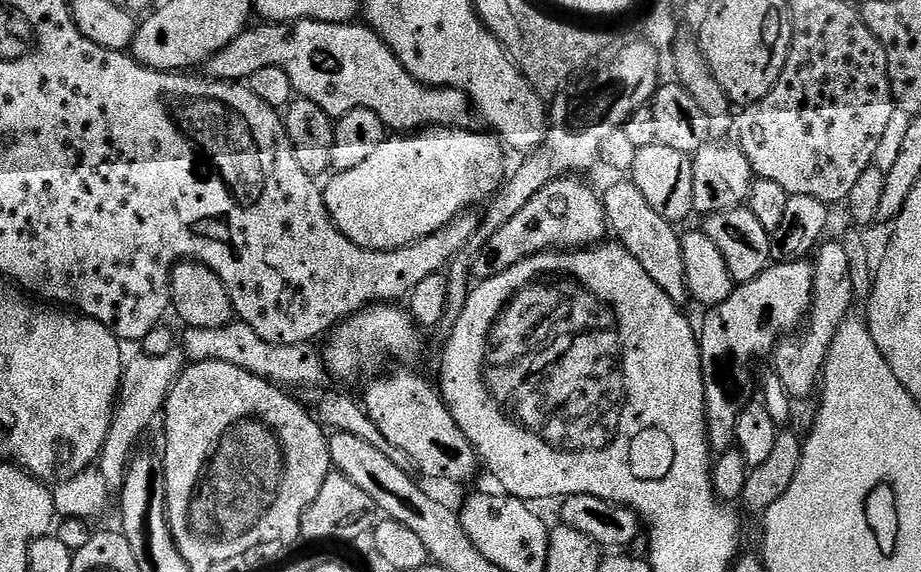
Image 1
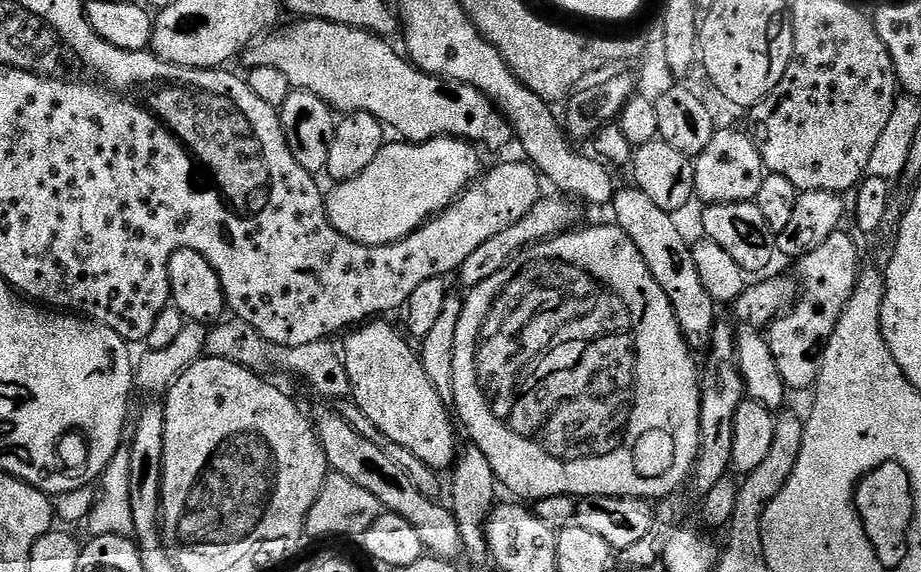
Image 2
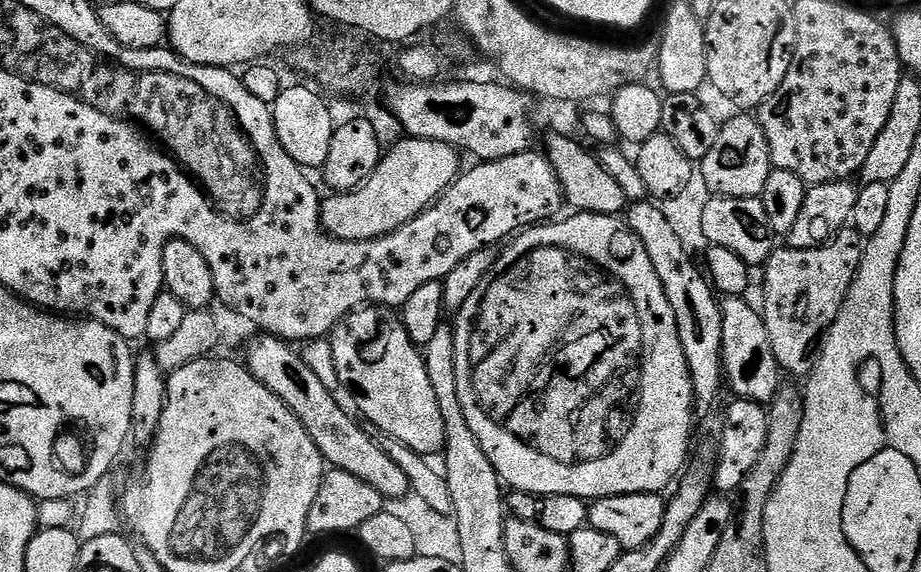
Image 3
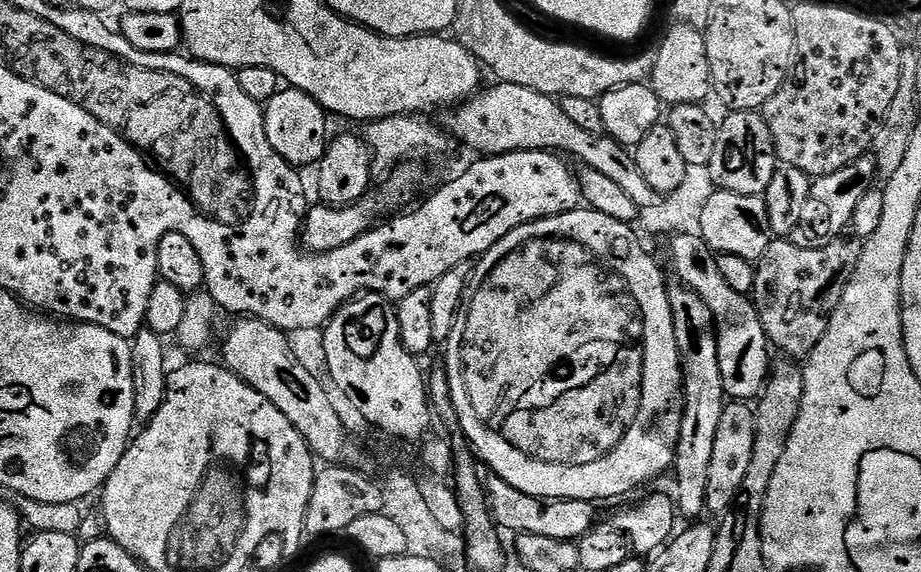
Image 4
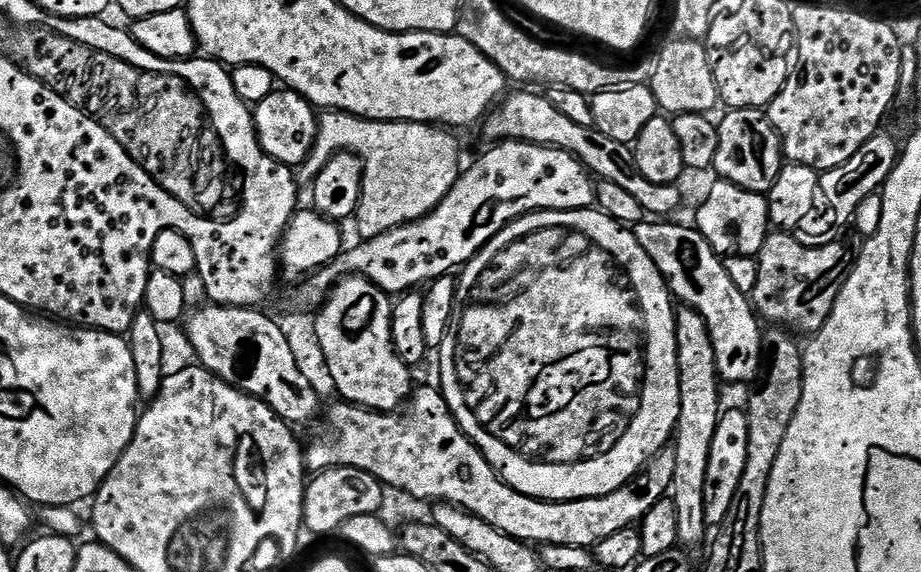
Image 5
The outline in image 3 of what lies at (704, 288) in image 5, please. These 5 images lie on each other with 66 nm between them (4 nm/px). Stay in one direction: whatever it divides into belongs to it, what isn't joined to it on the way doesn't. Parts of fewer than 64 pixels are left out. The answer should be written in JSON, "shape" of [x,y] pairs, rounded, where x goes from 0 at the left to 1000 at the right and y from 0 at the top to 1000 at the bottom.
{"shape":[[[787,519],[783,526],[785,542],[783,638],[787,666],[793,671],[800,698],[817,699],[834,708],[843,694],[849,671],[849,652],[836,607],[836,587],[832,580],[828,551],[810,528],[807,519]]]}

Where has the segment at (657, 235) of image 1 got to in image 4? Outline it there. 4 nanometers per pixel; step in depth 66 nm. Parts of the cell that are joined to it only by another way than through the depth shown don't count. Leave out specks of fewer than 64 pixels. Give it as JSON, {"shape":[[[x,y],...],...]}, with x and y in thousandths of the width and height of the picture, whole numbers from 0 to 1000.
{"shape":[[[739,493],[725,497],[725,526],[732,556],[732,591],[736,598],[738,652],[743,663],[743,715],[740,745],[734,774],[734,860],[732,872],[739,904],[756,913],[767,895],[767,836],[771,829],[771,799],[775,795],[775,764],[780,759],[780,736],[788,691],[784,671],[784,649],[780,633],[780,587],[775,549],[767,528]]]}

